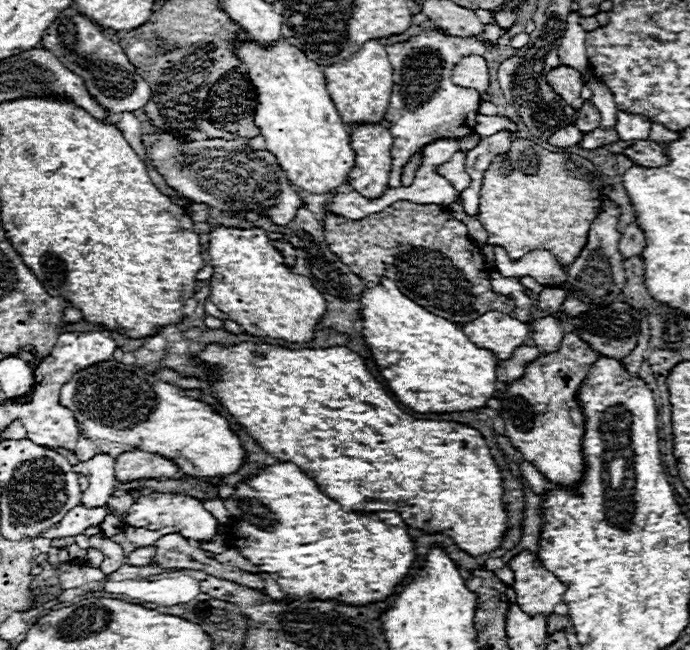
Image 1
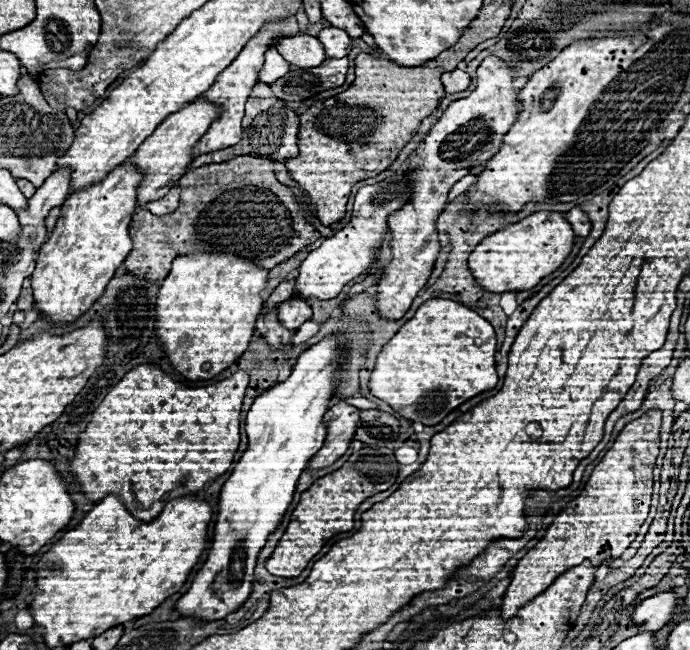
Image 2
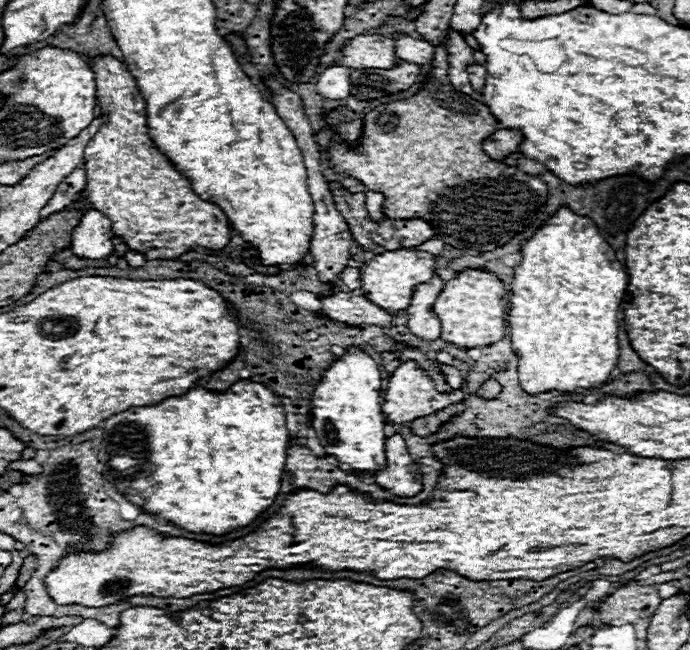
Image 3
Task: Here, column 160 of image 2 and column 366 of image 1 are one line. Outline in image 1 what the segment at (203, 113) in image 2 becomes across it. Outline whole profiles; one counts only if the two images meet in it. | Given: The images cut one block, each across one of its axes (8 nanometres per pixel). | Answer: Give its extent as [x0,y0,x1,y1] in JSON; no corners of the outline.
[348,124,392,198]

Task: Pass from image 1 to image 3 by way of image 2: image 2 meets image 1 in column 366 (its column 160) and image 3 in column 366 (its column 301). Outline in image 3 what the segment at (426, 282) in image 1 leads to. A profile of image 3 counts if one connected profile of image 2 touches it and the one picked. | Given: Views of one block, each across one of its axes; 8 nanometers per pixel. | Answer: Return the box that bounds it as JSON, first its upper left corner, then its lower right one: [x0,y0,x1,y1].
[328,180,434,254]

